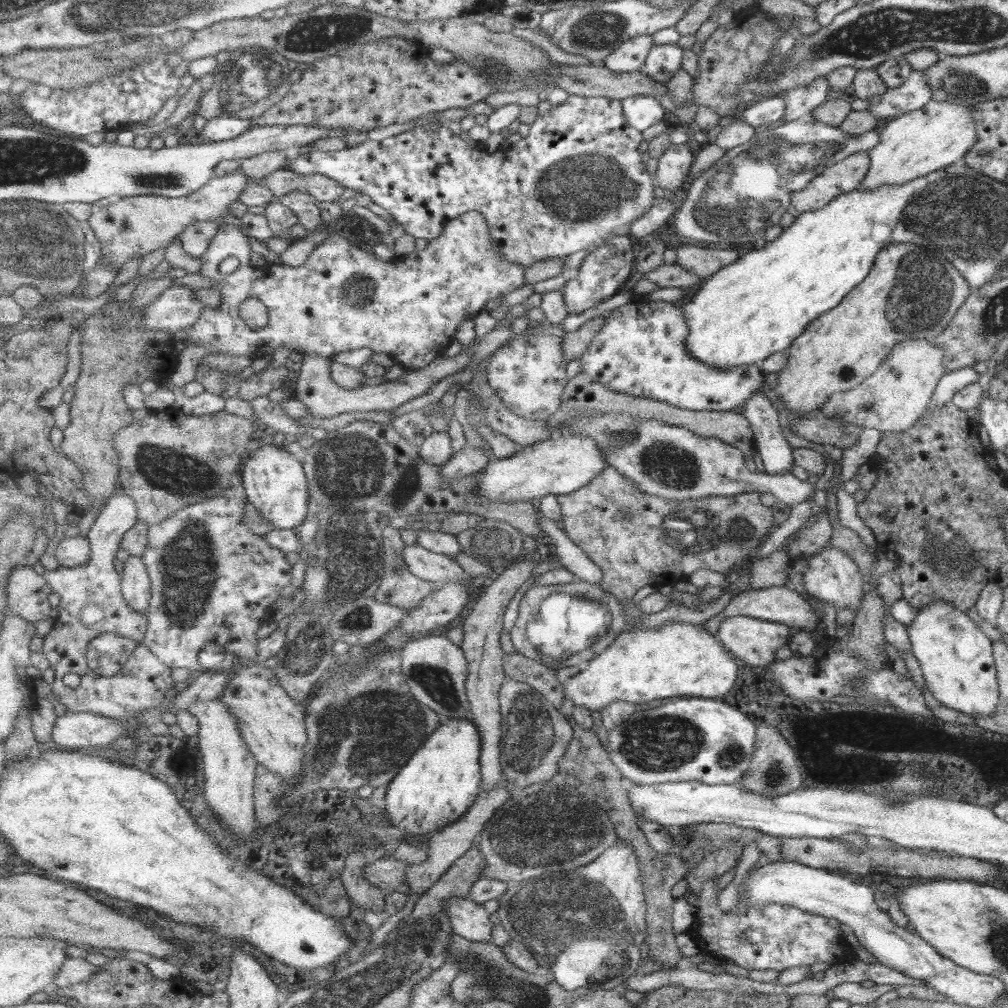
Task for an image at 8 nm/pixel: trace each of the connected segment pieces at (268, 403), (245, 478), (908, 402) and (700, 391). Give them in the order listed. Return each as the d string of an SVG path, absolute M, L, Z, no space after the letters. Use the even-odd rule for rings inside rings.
M267 396L255 398L251 400L251 406L255 411L256 419L262 424L262 426L270 426L276 432L284 434L295 434L297 438L308 434L298 420L291 418L289 413L283 410L281 403L275 403L273 400L269 400Z
M261 445L248 456L240 472L247 499L274 524L275 529L298 528L299 524L305 522L307 512L311 512L313 506L304 462L295 460L285 447Z
M912 339L897 342L873 374L851 390L831 394L827 398L829 402L825 402L817 413L822 416L838 414L859 429L875 428L881 433L905 431L923 414L937 381L944 373L941 350L933 341Z
M633 298L630 304L621 305L611 311L607 324L601 328L601 333L597 335L593 343L589 346L589 349L587 349L587 352L585 352L585 355L580 359L581 370L595 382L600 382L603 386L608 387L609 390L615 390L619 393L645 399L653 399L659 402L667 402L667 404L671 404L671 406L692 411L730 411L736 406L741 408L745 401L751 397L751 394L761 390L761 382L764 380L759 370L755 368L755 365L741 366L733 369L717 369L717 367L709 367L705 365L705 363L699 363L697 359L693 359L693 355L691 355L691 351L689 351L689 334L691 334L691 331L689 331L689 321L685 318L682 306L675 306L675 302L665 302L663 300L651 301L647 298L644 300L636 300Z

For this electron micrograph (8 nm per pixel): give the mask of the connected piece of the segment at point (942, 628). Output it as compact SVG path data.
M931 600L915 612L915 618L907 626L908 641L931 696L967 716L989 716L999 697L991 641L965 613L945 601Z

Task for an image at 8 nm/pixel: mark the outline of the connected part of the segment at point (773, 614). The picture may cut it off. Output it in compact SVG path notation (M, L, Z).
M770 586L769 588L758 588L757 590L744 590L729 600L729 604L718 614L712 616L709 622L702 624L704 630L711 630L722 618L726 616L749 616L762 621L779 623L788 627L796 627L805 632L819 632L821 627L820 615L811 610L811 606L796 591L784 586Z

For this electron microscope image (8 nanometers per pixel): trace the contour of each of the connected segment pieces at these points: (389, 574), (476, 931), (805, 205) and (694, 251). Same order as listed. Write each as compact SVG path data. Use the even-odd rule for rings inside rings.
M387 525L383 529L385 557L385 576L374 598L377 602L388 603L405 611L419 607L428 596L437 592L438 585L423 580L409 570L404 559L406 547L398 528Z
M452 896L444 904L450 916L454 932L469 941L492 943L495 926L482 904L471 898Z
M868 151L850 154L829 165L814 176L802 189L790 194L789 212L793 218L805 211L814 211L833 200L838 194L855 190L868 169Z
M687 242L677 248L675 263L703 280L706 277L711 277L719 268L735 262L739 256L753 249L752 242L745 242L741 246L735 244L731 248L723 250L698 247Z

